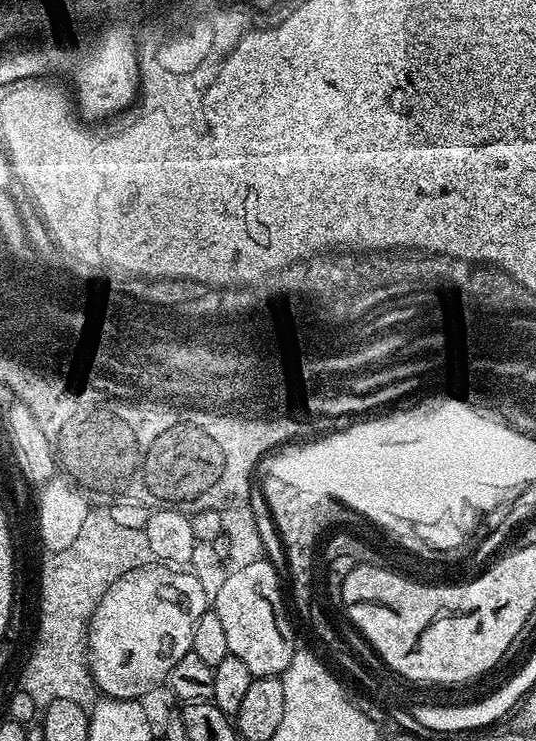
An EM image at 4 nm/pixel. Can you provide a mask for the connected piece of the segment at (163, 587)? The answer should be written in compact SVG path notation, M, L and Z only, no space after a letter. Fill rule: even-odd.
M153 562L146 564L140 569L130 570L122 575L108 590L102 595L98 602L96 612L92 621L88 624L88 662L89 670L92 672L93 680L99 691L110 700L140 700L148 691L161 687L167 681L170 670L178 666L178 658L182 658L187 652L192 651L192 639L194 638L194 626L198 626L198 618L202 618L204 612L209 611L210 596L205 592L202 581L188 570L181 570L176 566L169 566L163 562Z

